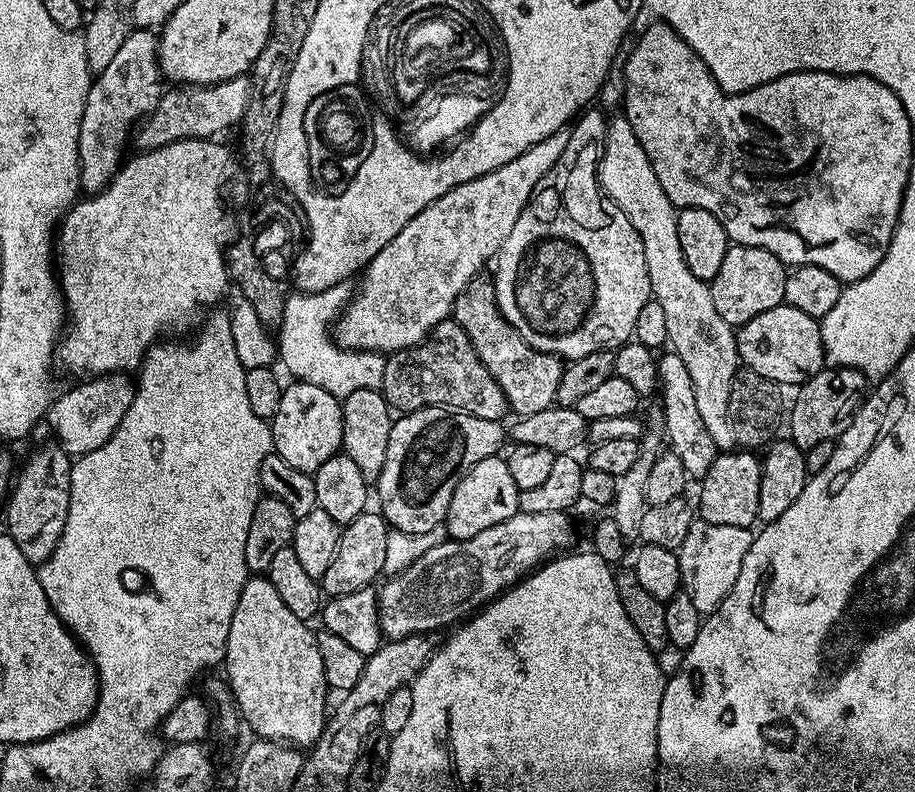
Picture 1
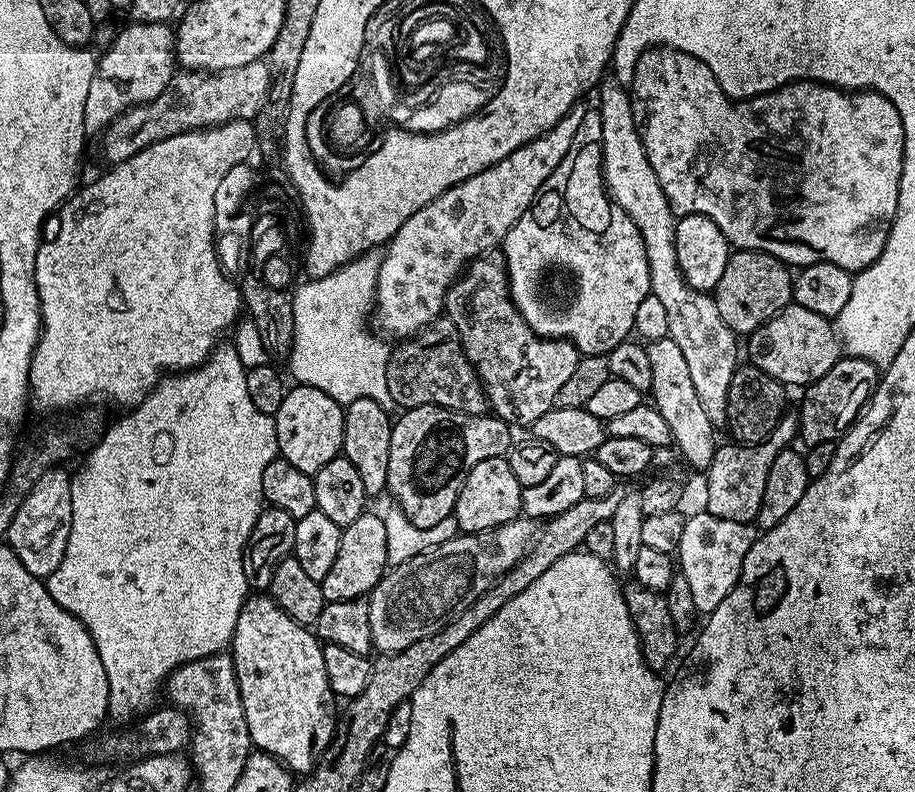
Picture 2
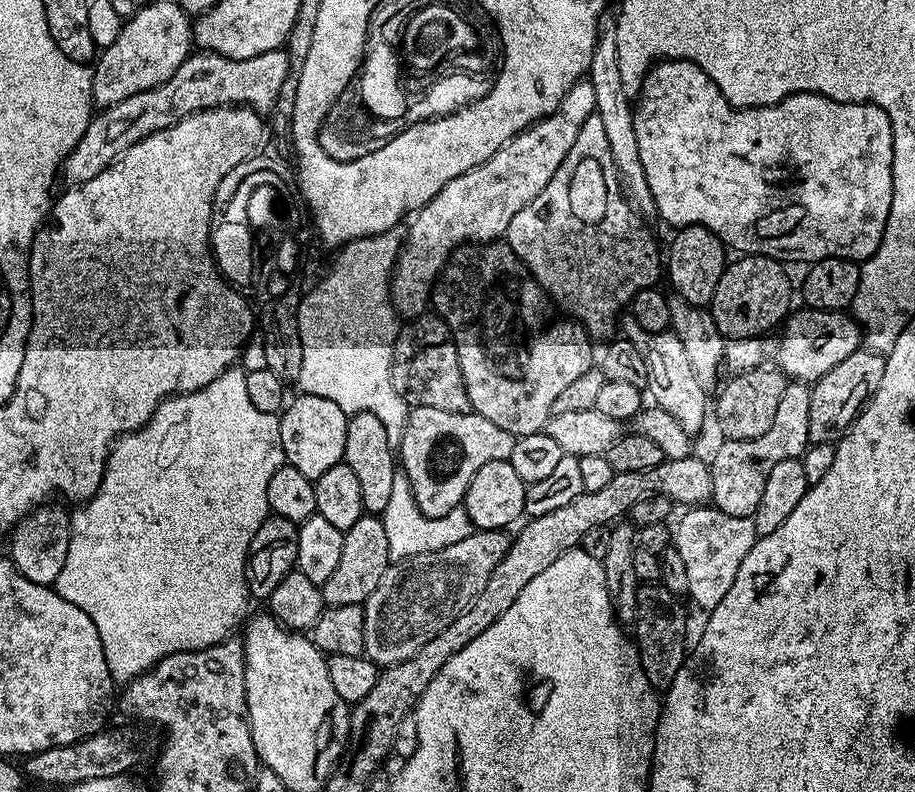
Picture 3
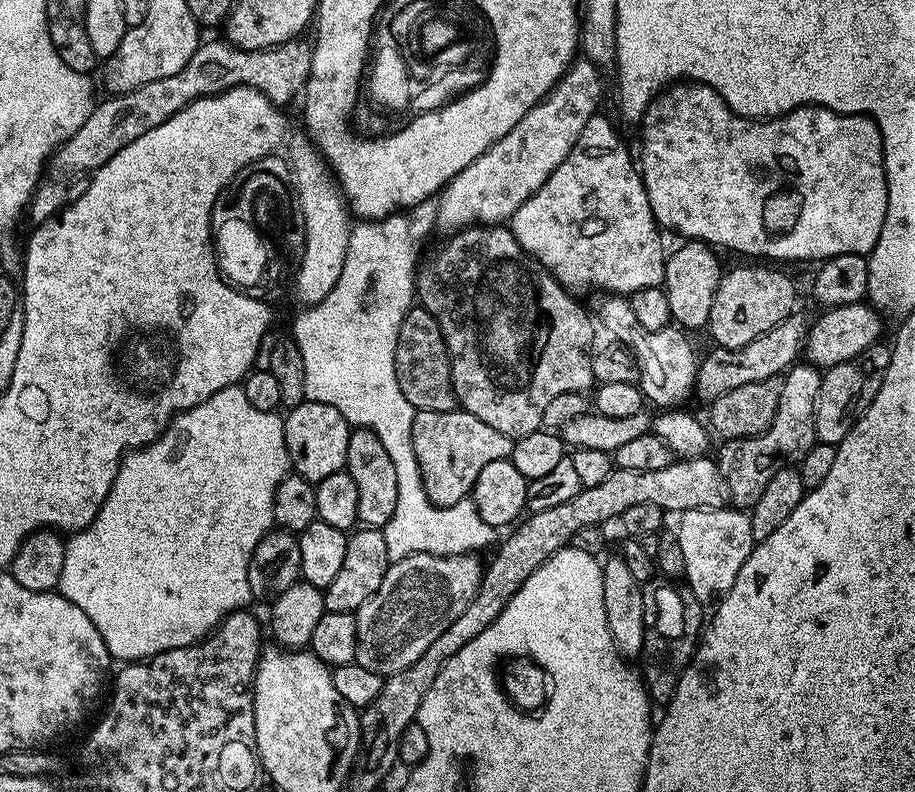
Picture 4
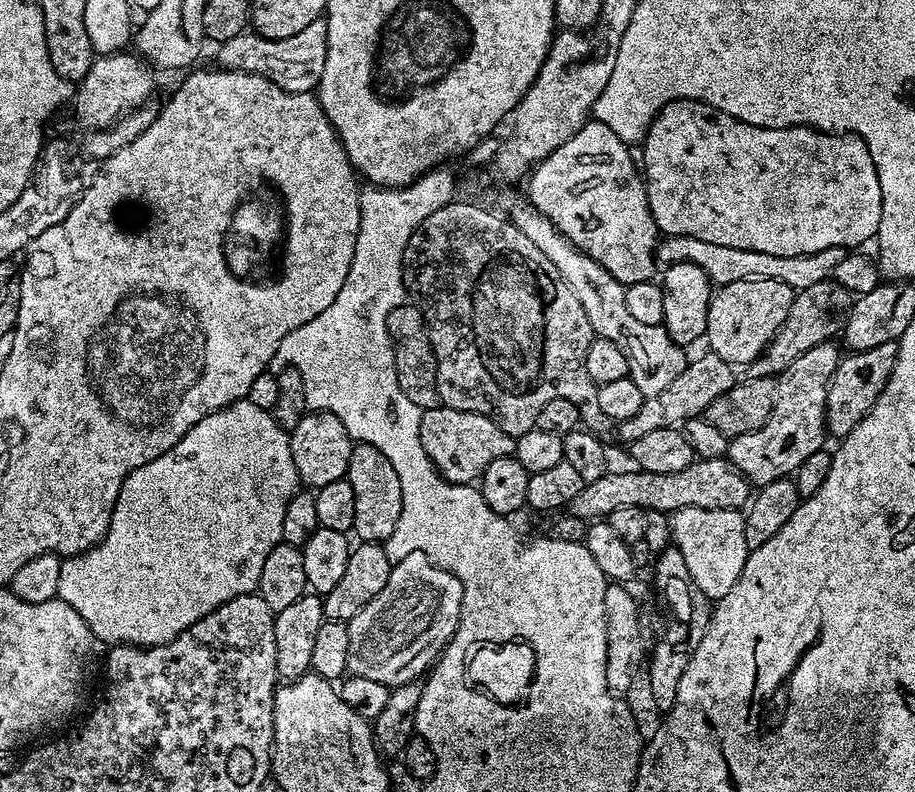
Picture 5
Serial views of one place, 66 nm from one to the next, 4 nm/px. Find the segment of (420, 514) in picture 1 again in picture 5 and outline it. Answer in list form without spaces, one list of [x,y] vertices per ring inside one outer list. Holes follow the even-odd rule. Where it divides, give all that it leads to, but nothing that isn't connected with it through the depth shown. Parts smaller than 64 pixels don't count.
[[[443,406],[421,411],[420,437],[422,450],[426,450],[432,465],[452,484],[472,484],[479,481],[486,466],[490,466],[494,458],[511,456],[516,451],[514,437],[503,432],[490,418],[477,412],[454,410]]]

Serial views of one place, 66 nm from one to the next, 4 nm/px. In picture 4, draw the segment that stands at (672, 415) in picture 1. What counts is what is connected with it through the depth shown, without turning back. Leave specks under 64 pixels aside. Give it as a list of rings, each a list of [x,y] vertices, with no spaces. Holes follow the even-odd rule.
[[[612,294],[609,300],[600,308],[600,320],[609,332],[609,337],[615,338],[619,343],[626,345],[636,356],[640,367],[640,391],[644,393],[645,401],[660,406],[680,406],[684,399],[693,395],[698,355],[692,349],[692,344],[687,340],[685,333],[679,327],[669,326],[658,330],[648,330],[638,322],[634,315],[631,299],[620,294]]]

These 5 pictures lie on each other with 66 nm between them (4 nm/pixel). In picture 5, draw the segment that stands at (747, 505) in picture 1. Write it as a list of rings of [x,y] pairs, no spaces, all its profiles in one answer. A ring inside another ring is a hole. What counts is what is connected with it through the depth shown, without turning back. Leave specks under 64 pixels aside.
[[[824,341],[806,350],[805,354],[790,362],[777,376],[774,402],[760,427],[733,437],[726,453],[729,463],[747,477],[755,487],[793,475],[802,462],[825,447],[828,438],[825,426],[825,402],[828,384],[842,354],[835,341]]]

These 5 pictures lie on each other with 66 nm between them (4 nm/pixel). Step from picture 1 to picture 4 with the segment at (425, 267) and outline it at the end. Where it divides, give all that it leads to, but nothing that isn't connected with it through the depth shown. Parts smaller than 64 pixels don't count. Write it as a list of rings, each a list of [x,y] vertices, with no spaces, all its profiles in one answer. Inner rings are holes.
[[[587,58],[573,59],[560,77],[560,81],[528,111],[526,118],[522,118],[522,122],[518,122],[514,130],[510,130],[510,134],[493,142],[477,160],[466,166],[466,170],[462,170],[450,183],[444,185],[439,197],[441,200],[438,200],[438,221],[440,220],[441,226],[452,228],[448,230],[459,230],[476,225],[500,226],[511,221],[512,215],[543,186],[546,178],[568,157],[570,150],[578,142],[586,122],[590,122],[590,118],[597,115],[599,108],[596,107],[599,106],[600,95],[604,92],[600,76],[601,69]]]

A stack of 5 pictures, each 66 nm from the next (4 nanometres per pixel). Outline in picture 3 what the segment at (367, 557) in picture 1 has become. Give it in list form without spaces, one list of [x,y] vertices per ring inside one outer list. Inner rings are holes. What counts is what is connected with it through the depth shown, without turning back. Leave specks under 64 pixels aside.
[[[365,514],[343,532],[342,554],[338,558],[338,566],[331,572],[330,578],[320,585],[320,593],[325,605],[334,606],[363,605],[378,590],[378,582],[382,582],[382,574],[386,574],[388,565],[393,559],[390,554],[390,542],[386,538],[386,526],[383,519],[376,514]]]

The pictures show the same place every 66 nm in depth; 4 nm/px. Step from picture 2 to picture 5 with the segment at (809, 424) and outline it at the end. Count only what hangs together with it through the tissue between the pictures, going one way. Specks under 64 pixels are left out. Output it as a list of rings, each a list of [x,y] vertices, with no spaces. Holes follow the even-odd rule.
[[[895,340],[882,342],[882,346],[874,346],[874,350],[865,352],[849,351],[840,360],[828,384],[828,393],[825,402],[825,426],[827,435],[834,438],[843,438],[866,418],[866,414],[878,402],[878,394],[886,386],[890,374],[894,370],[894,362],[898,358],[898,343]]]

